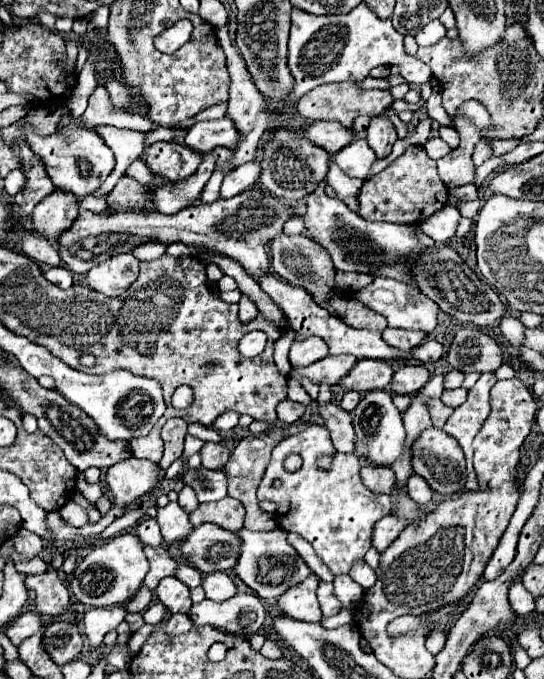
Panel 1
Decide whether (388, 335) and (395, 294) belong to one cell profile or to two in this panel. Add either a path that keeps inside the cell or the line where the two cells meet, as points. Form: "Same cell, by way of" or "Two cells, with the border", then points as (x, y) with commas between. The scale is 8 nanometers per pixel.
Two cells, with the border (387, 327), (407, 330), (422, 330), (430, 334)

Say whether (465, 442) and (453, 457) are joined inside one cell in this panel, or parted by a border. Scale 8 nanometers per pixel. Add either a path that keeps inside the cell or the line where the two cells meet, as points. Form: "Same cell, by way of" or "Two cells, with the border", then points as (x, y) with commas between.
Two cells, with the border (443, 430), (458, 441), (465, 453), (467, 465), (465, 486), (468, 491)

